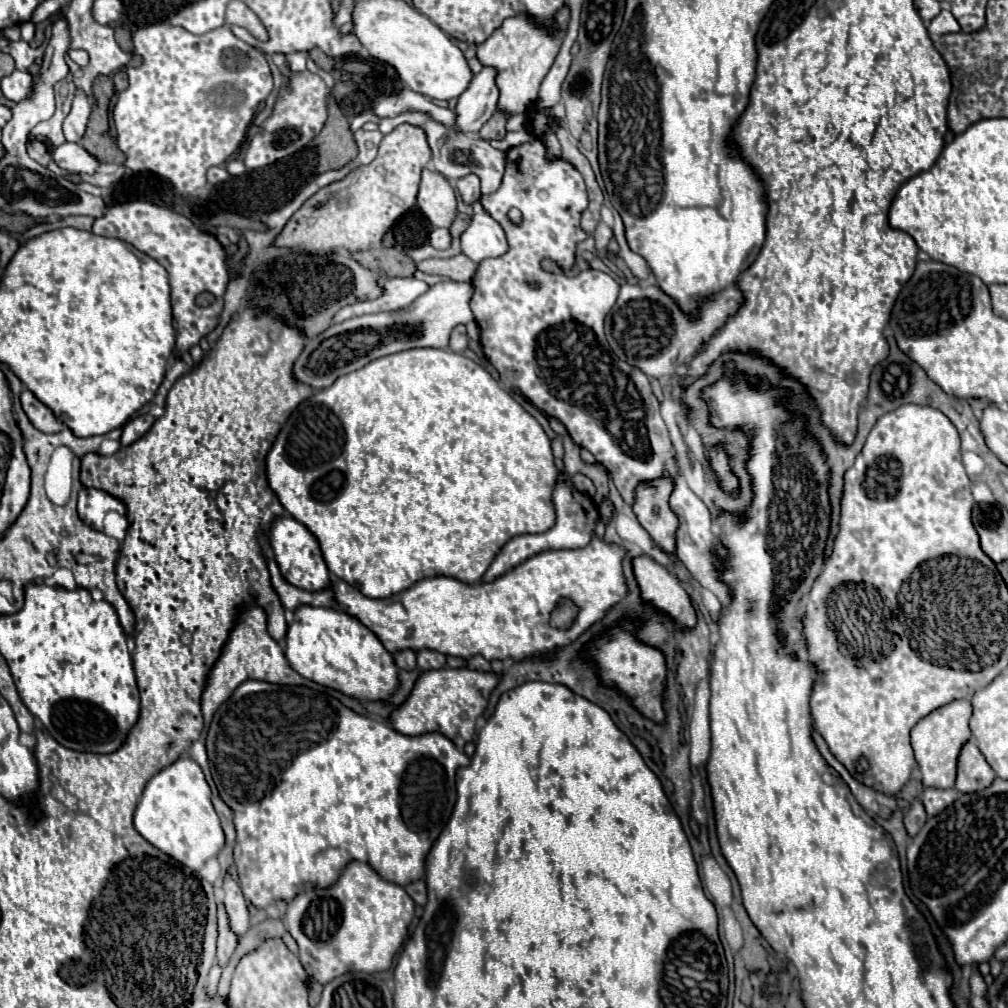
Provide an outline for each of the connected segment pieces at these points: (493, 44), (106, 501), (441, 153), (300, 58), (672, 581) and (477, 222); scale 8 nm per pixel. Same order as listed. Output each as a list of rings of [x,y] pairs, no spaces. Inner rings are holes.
[[[564,4],[562,10],[558,10],[554,20],[556,20],[558,28],[550,30],[550,28],[540,26],[532,16],[528,16],[524,12],[516,14],[512,18],[506,18],[502,22],[502,26],[498,30],[494,30],[494,34],[478,46],[480,62],[484,66],[494,66],[498,70],[498,78],[496,78],[496,84],[500,88],[498,110],[518,114],[536,102],[540,82],[544,80],[550,66],[554,64],[562,38],[566,36],[566,30],[568,30],[568,20],[570,20],[568,4]]]
[[[82,488],[78,494],[78,514],[82,518],[82,522],[94,530],[102,530],[102,520],[104,516],[114,510],[118,514],[126,514],[126,506],[106,494],[104,490],[96,490],[96,488]]]
[[[404,112],[404,114],[398,114],[394,118],[384,118],[380,122],[380,132],[382,134],[388,134],[392,132],[396,126],[400,124],[412,124],[412,126],[418,126],[426,132],[426,138],[428,138],[428,146],[432,150],[432,162],[434,162],[434,168],[444,174],[448,180],[458,180],[466,174],[476,174],[482,182],[482,194],[492,194],[494,190],[498,190],[498,186],[502,184],[502,174],[504,174],[504,166],[506,166],[506,156],[504,152],[492,148],[488,142],[480,140],[476,134],[462,134],[460,130],[454,130],[454,128],[446,128],[444,124],[436,122],[434,118],[422,114],[422,112]]]
[[[306,52],[286,54],[286,60],[290,62],[290,68],[292,68],[294,72],[298,72],[298,70],[306,70],[306,58],[308,58],[308,54],[306,54]]]
[[[638,556],[632,560],[632,564],[642,598],[654,608],[670,614],[680,626],[692,628],[696,624],[692,600],[678,578],[674,578],[670,568],[658,564],[650,556]]]
[[[480,200],[474,204],[474,218],[468,226],[468,230],[460,236],[462,240],[462,252],[472,262],[482,262],[486,258],[498,258],[508,250],[506,234],[498,222],[484,212]]]

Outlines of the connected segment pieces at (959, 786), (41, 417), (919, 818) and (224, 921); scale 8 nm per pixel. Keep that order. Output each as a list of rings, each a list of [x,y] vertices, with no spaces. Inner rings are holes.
[[[970,740],[962,748],[962,754],[958,760],[956,790],[960,790],[962,794],[972,794],[972,792],[978,792],[978,790],[984,790],[986,786],[990,786],[994,782],[994,778],[996,778],[994,770],[986,762],[986,758],[982,756],[982,752],[974,744],[974,740]]]
[[[24,390],[22,396],[20,396],[20,400],[22,400],[24,412],[28,414],[28,418],[32,420],[32,424],[34,424],[40,432],[56,434],[56,432],[60,432],[60,430],[64,428],[64,426],[56,420],[54,412],[52,412],[48,406],[44,406],[30,390]]]
[[[914,800],[910,810],[904,814],[904,826],[908,832],[908,838],[914,838],[914,834],[918,834],[918,830],[924,826],[926,822],[926,812],[920,800]]]
[[[218,906],[218,964],[224,968],[238,944],[238,938],[234,932],[230,932],[228,928],[228,918],[224,912],[224,906]]]

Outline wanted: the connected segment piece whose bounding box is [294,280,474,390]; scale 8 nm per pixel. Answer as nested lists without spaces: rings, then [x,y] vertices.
[[[438,282],[428,288],[416,302],[412,302],[404,310],[394,312],[380,312],[380,314],[366,314],[358,318],[344,320],[340,324],[332,324],[326,332],[310,338],[294,364],[294,376],[310,384],[312,388],[328,388],[340,374],[354,372],[368,362],[396,354],[410,348],[448,348],[448,338],[452,328],[458,324],[468,324],[474,316],[470,310],[472,298],[472,282]]]

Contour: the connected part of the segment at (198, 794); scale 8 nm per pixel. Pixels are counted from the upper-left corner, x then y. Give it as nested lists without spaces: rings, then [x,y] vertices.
[[[178,758],[146,784],[134,812],[134,826],[158,850],[190,870],[200,870],[206,860],[224,848],[224,832],[210,798],[212,792],[198,762]]]

